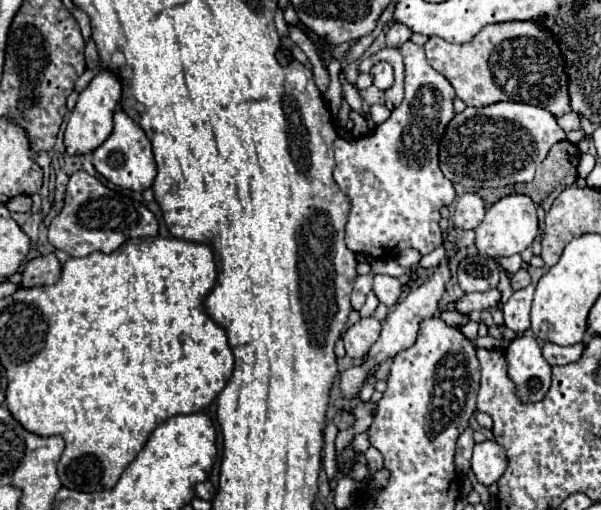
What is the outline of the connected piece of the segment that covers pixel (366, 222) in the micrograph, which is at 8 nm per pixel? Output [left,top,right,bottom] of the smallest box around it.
[333,41,455,257]

